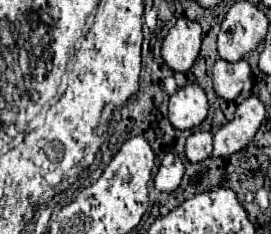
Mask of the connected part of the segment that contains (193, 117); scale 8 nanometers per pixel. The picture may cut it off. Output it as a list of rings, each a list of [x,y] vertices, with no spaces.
[[[187,84],[169,98],[169,120],[179,130],[191,130],[207,118],[209,100],[199,84]]]

